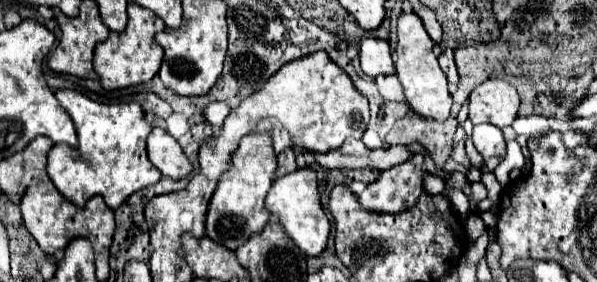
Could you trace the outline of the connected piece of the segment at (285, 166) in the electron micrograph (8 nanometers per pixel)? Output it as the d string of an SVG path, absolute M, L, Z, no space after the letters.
M291 149L279 153L279 167L277 167L277 173L275 173L275 175L281 177L281 175L291 173L291 171L295 171L295 169L297 169L297 165L295 165L295 153L293 153Z

